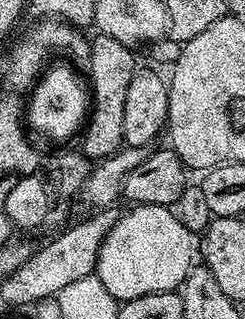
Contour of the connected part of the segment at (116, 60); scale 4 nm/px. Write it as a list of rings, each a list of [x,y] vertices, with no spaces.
[[[100,33],[94,34],[94,39],[88,44],[89,73],[87,72],[88,90],[91,92],[91,110],[88,112],[87,122],[83,127],[85,136],[81,139],[80,150],[86,159],[100,161],[108,155],[114,155],[120,151],[125,138],[123,137],[123,109],[127,102],[127,85],[131,85],[131,77],[139,69],[139,63],[135,56],[134,48],[123,45],[123,41],[115,41],[115,37],[107,37]]]

